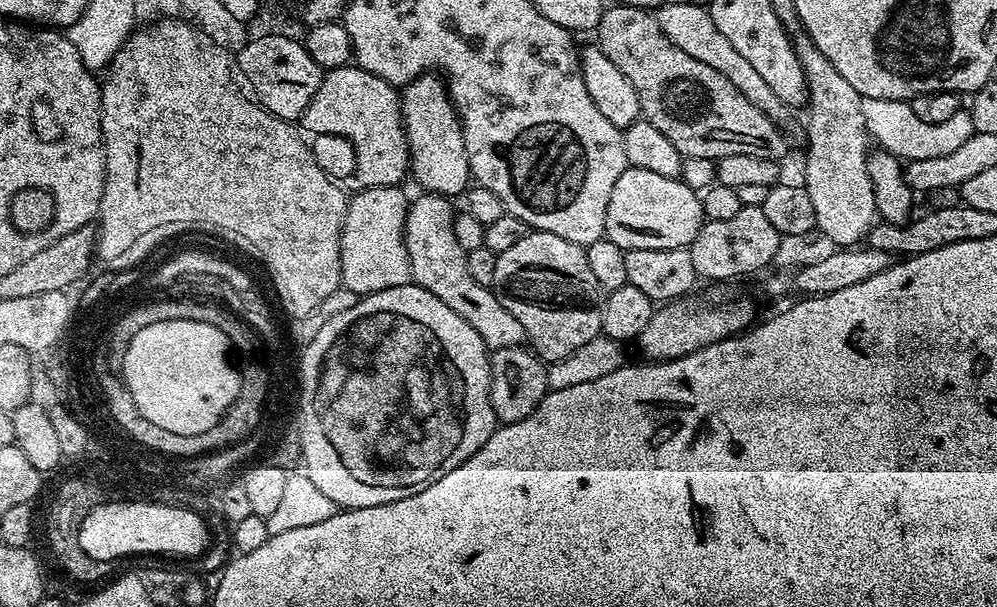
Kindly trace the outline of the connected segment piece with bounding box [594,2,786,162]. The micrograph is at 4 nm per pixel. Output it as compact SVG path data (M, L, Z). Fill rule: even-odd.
M620 2L617 8L612 6L605 7L602 18L594 30L595 43L626 74L630 86L638 90L638 102L640 103L640 115L643 119L650 122L650 126L662 130L670 142L680 151L683 157L693 156L694 158L706 158L713 162L721 160L726 154L754 154L754 158L759 160L781 159L780 155L784 152L784 143L786 137L783 132L777 128L776 124L742 90L726 78L714 66L706 66L706 62L698 62L698 58L690 58L686 50L678 50L666 34L658 26L655 15L651 11L643 8L630 8L627 3Z

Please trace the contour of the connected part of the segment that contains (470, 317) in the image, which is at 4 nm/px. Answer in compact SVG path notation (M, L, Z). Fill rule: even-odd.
M420 194L408 206L404 223L404 241L406 254L410 258L412 280L418 286L430 290L434 298L442 298L454 314L462 314L474 330L482 338L482 342L490 350L497 348L518 348L525 343L526 337L518 318L498 302L491 288L478 286L470 270L466 266L468 253L458 246L458 238L454 235L453 201L446 196Z

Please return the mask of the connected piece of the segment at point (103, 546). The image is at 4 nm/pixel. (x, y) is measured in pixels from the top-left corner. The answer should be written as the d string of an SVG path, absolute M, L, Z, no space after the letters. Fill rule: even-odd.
M120 504L92 512L84 523L84 548L92 556L114 556L118 560L139 552L169 552L172 556L200 556L210 541L210 534L196 520L195 514L172 512L145 504Z

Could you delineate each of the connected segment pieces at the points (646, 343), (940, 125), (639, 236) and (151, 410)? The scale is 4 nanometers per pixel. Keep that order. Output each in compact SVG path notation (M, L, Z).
M695 296L665 303L653 311L650 322L646 325L646 330L642 330L638 341L640 352L644 355L641 357L645 361L677 360L714 342L725 340L728 336L735 336L753 323L752 304L748 300L731 300L728 296L711 300L708 296Z
M863 98L862 122L865 133L877 140L879 147L892 156L907 162L918 158L942 158L942 154L950 154L958 150L974 131L971 111L961 110L946 118L946 122L921 122L914 114L911 103L886 98Z
M628 167L614 182L610 206L606 206L604 234L614 246L625 250L670 250L687 248L704 225L698 192L680 178L666 178L651 170Z
M154 322L139 330L129 343L123 366L125 386L129 388L137 410L149 421L163 424L164 429L175 432L210 430L214 422L221 420L239 393L241 369L232 365L228 352L227 336L213 322Z

